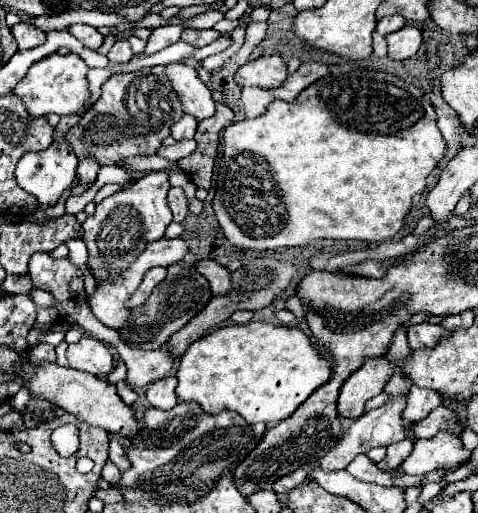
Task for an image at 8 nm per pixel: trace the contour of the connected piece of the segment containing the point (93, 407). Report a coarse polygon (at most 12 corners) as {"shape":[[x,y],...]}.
{"shape":[[26,363],[30,395],[90,425],[134,437],[116,387],[56,363]]}

